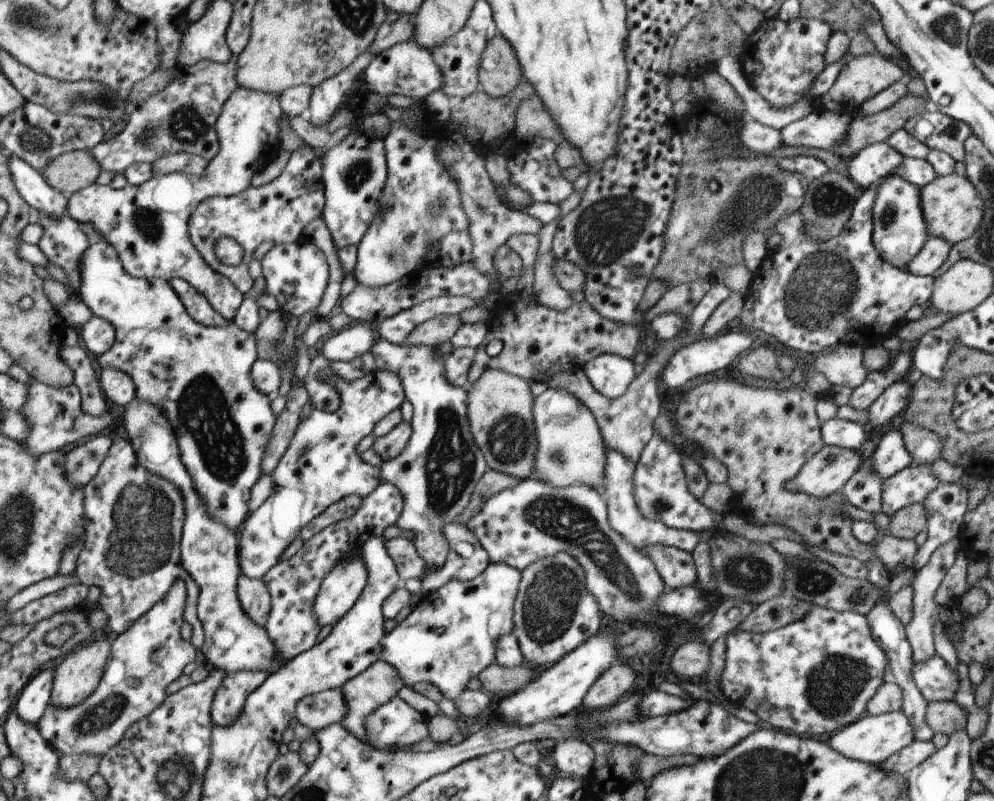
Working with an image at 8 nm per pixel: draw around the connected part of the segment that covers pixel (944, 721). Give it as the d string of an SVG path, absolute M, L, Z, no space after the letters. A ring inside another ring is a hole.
M929 701L926 704L926 724L930 730L943 735L951 735L954 731L966 726L966 714L975 706L963 711L953 701Z

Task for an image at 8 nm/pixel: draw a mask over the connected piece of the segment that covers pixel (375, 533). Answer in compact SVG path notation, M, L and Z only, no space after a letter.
M383 481L370 495L362 498L349 519L341 520L310 540L305 540L305 546L295 556L277 564L263 578L272 597L266 630L278 646L282 661L289 663L290 660L297 660L315 647L321 627L314 616L314 603L327 576L351 548L362 546L371 537L382 537L385 528L396 525L403 508L403 493L395 485Z

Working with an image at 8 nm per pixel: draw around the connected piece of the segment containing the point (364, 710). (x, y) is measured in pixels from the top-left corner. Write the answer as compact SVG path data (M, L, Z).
M378 661L371 664L342 687L347 715L340 724L354 738L365 742L364 719L394 698L402 685L388 663Z

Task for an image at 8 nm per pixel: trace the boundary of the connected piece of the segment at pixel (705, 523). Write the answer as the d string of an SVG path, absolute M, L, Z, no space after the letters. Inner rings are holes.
M655 435L649 439L636 460L631 484L633 484L633 500L643 518L662 522L667 528L677 530L693 530L693 532L703 530L703 532L713 533L718 531L716 525L722 520L724 514L708 509L687 492L688 486L685 486L681 458L671 442Z

